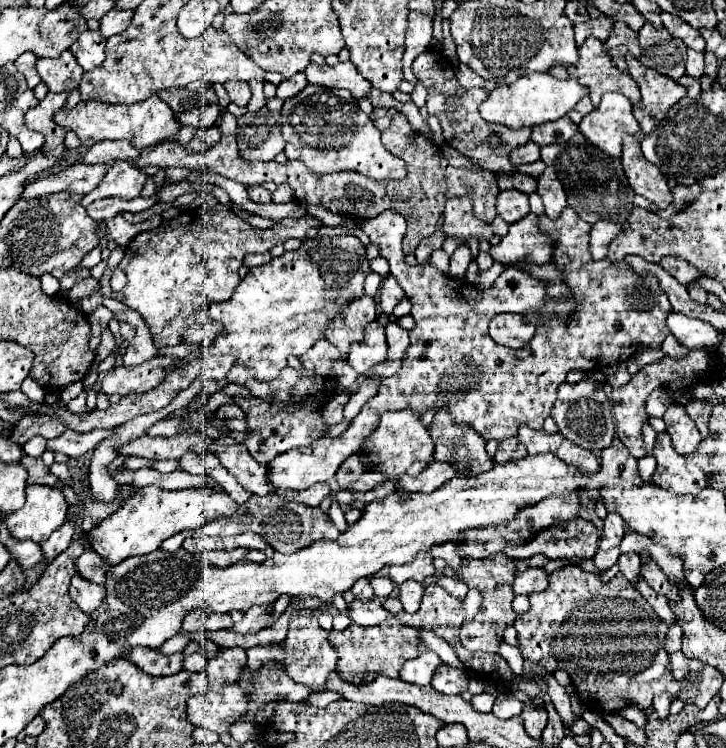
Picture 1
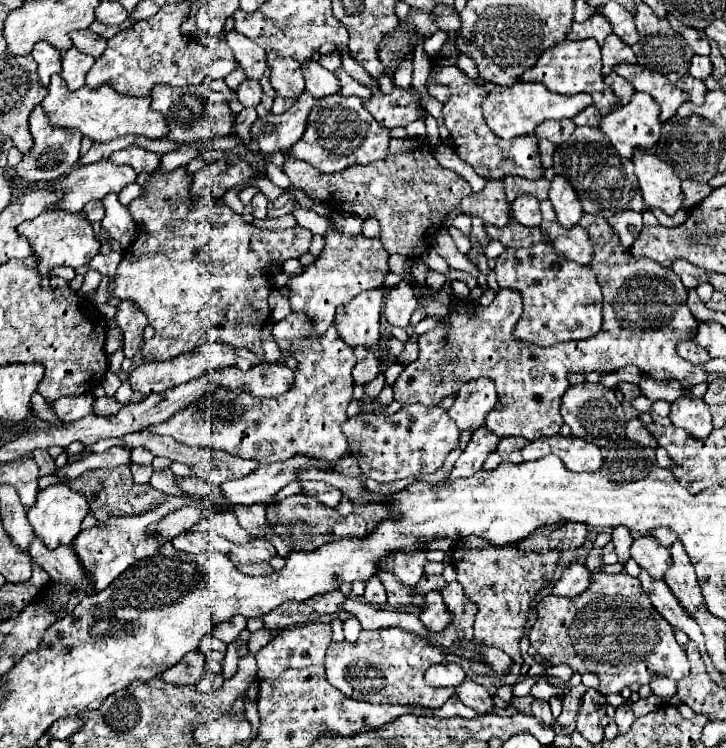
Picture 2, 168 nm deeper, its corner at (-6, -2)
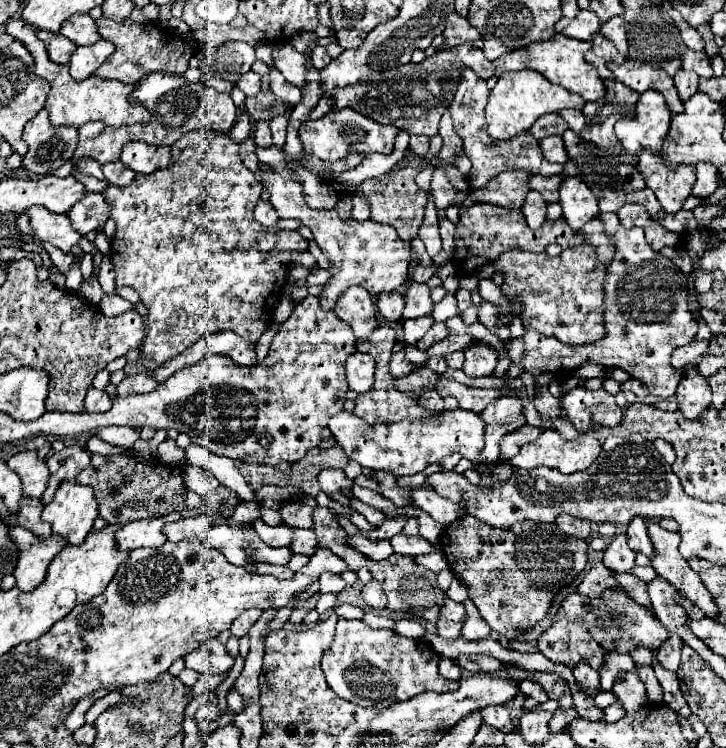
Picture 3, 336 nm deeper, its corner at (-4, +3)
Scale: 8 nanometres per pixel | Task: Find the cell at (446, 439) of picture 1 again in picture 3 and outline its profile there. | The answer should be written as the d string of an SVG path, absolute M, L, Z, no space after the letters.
M477 344L477 346L469 346L465 350L465 364L463 364L463 372L469 378L481 378L481 376L491 376L493 370L497 366L497 354L493 354L493 350L485 344Z

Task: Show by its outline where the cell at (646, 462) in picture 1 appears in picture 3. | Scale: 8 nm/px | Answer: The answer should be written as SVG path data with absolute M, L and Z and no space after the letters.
M655 440L653 444L655 444L657 452L659 452L659 454L669 462L669 464L673 464L673 462L675 462L675 450L673 450L673 446L671 446L671 444L667 444L665 440Z

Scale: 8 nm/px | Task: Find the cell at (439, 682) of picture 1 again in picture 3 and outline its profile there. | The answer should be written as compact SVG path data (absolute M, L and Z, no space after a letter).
M485 706L481 710L483 722L501 730L501 732L511 732L513 730L513 722L509 716L509 710L505 706Z

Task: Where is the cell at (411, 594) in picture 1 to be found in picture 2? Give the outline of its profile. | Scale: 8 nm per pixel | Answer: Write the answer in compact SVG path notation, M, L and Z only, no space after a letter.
M429 591L425 595L425 609L421 611L421 617L423 625L429 629L429 631L443 631L449 623L451 623L451 613L441 597L441 593L437 591Z

